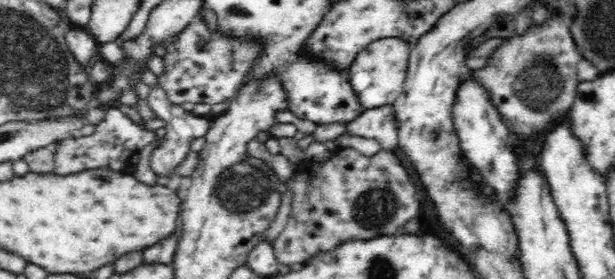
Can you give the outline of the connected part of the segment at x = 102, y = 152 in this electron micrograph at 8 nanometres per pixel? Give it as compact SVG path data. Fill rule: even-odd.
M117 106L106 109L103 120L89 136L63 140L54 147L54 170L58 174L75 174L77 171L106 169L107 171L133 171L139 162L138 153L153 142L153 132L139 134L139 126L131 124L129 117Z

